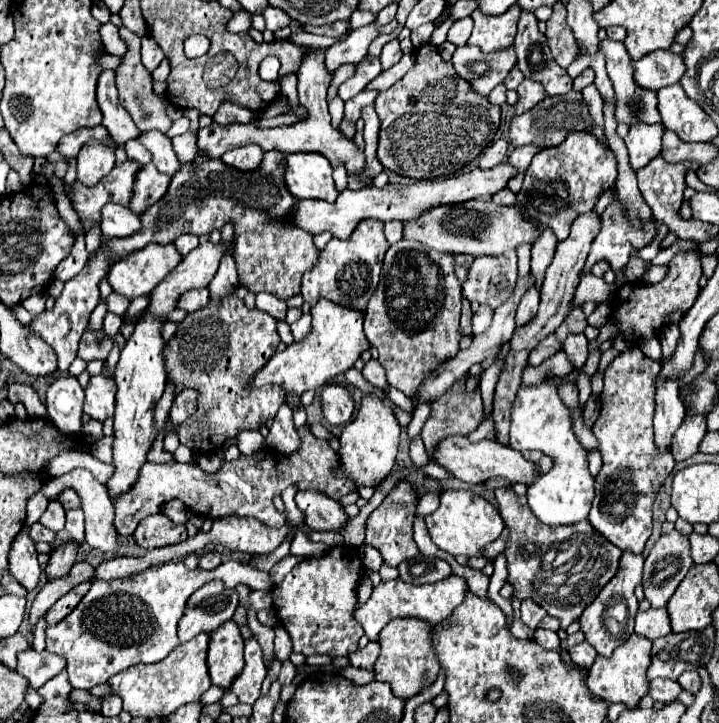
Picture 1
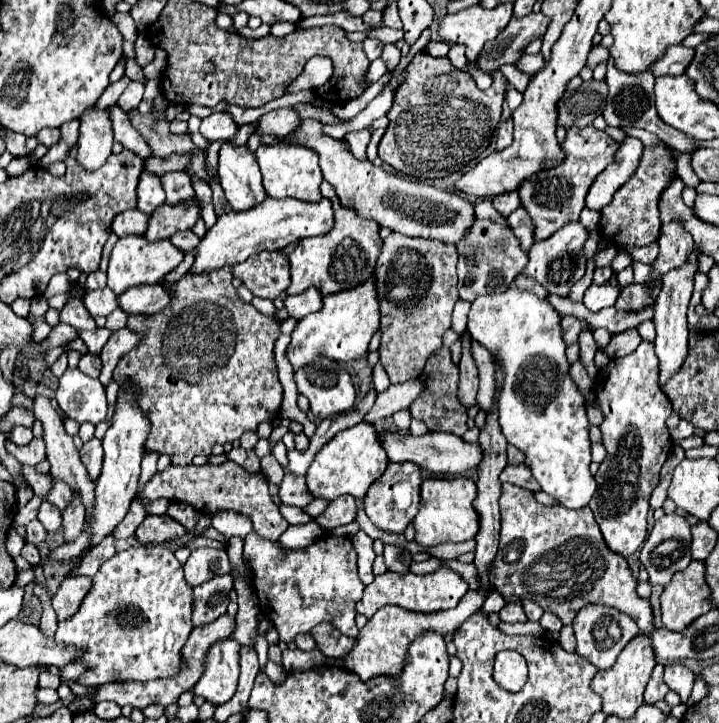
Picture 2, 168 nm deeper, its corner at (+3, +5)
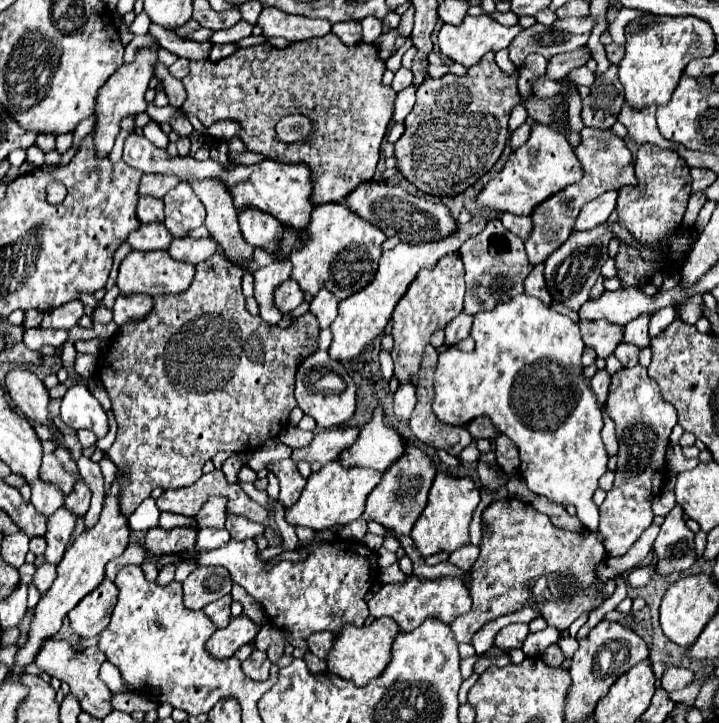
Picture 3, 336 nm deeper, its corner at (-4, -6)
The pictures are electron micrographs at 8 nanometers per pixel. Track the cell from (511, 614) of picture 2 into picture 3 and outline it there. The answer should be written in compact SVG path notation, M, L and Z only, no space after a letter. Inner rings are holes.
M508 624L494 636L494 646L502 652L522 648L524 638L528 636L528 624Z

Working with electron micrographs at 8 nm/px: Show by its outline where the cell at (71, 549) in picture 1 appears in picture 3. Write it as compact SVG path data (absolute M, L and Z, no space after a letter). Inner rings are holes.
M80 478L80 480L76 480L72 492L66 496L66 504L64 504L64 506L66 506L70 512L74 512L78 518L82 518L82 516L88 512L90 496L92 496L90 488L88 488L88 486L84 484L84 480Z

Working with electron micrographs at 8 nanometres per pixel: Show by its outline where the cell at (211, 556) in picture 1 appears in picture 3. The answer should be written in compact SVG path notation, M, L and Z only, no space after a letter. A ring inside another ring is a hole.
M200 566L184 582L184 606L190 610L202 610L206 604L230 594L230 572L222 566Z

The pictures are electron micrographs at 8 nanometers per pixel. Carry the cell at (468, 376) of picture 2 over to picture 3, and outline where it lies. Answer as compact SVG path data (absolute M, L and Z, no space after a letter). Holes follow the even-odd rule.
M476 418L476 420L472 420L472 422L468 424L468 432L472 434L474 440L480 440L480 438L484 438L484 440L496 440L496 438L498 438L496 428L494 428L492 422L488 422L486 418Z

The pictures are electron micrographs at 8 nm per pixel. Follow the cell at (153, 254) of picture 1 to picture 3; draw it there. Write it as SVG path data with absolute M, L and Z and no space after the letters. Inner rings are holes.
M132 250L120 264L120 272L118 272L116 284L118 284L122 294L140 292L140 294L158 296L158 294L180 294L180 292L186 292L188 286L192 284L192 278L194 278L194 266L172 260L166 250L152 250L152 252Z

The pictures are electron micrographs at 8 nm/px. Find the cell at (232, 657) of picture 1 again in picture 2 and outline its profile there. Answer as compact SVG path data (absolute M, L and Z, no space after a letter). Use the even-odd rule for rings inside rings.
M223 639L215 643L205 657L205 669L201 679L193 687L193 693L205 697L215 705L229 701L237 689L239 649L241 645L233 639Z

